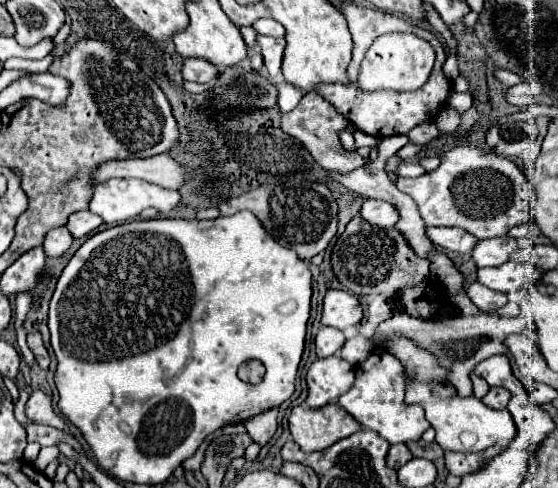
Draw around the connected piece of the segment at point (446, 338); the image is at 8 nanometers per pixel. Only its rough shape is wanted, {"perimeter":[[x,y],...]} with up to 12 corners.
{"perimeter":[[398,312],[376,334],[400,332],[450,370],[458,394],[470,372],[508,354],[502,340],[518,318],[480,314],[418,320]]}

